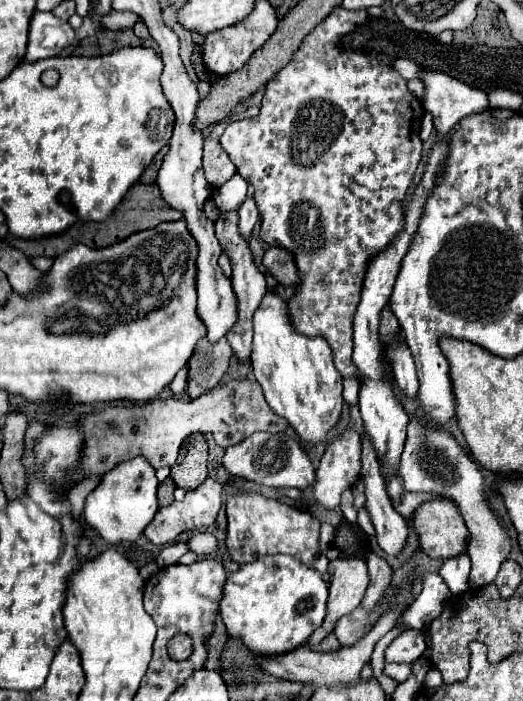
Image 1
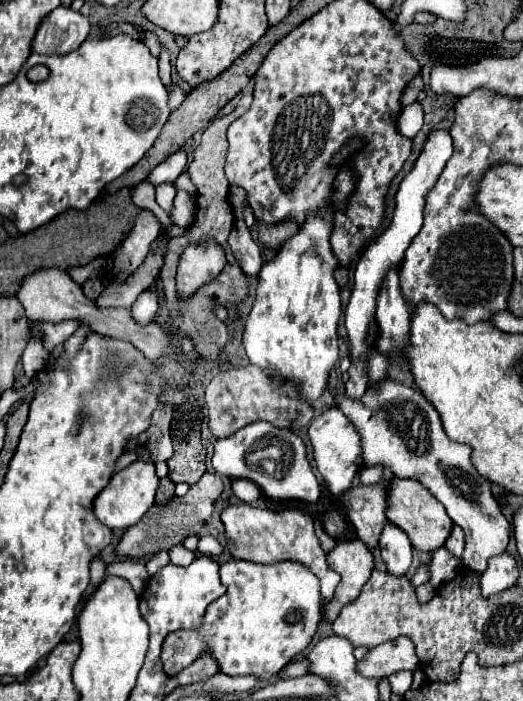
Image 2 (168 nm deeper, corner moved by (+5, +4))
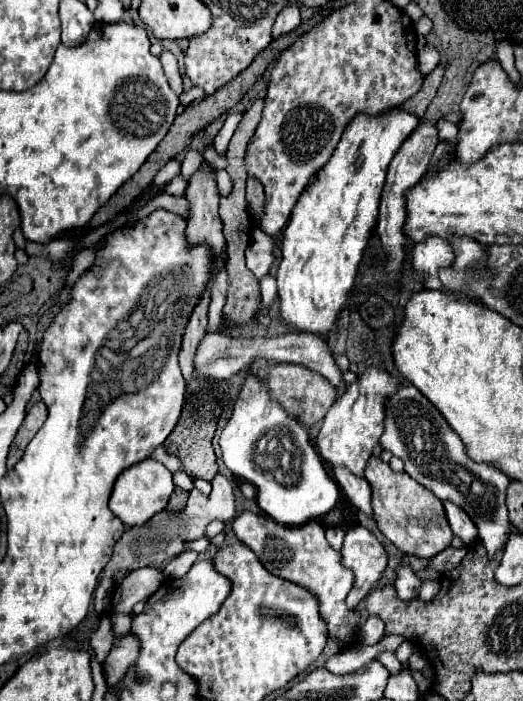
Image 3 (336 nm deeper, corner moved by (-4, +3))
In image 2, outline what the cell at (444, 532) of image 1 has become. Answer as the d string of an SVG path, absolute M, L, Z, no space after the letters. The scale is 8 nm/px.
M393 477L389 481L385 517L387 517L389 523L393 523L395 527L399 527L407 533L407 537L411 539L411 545L415 549L425 551L425 553L433 553L439 547L443 547L445 539L449 537L451 527L453 527L453 521L445 513L445 507L415 479Z

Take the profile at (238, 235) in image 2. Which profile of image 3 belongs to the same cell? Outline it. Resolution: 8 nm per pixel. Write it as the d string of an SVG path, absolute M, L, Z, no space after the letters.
M266 274L266 276L260 280L260 288L262 288L264 306L270 306L272 300L276 298L276 278L272 278L272 274Z

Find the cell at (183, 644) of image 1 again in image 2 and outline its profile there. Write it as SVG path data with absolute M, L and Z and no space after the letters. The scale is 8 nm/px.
M229 559L219 569L227 593L205 611L201 629L173 631L163 643L163 665L167 675L177 675L205 653L217 661L225 675L255 675L269 681L311 643L321 621L319 579L301 563L281 561L257 565Z

